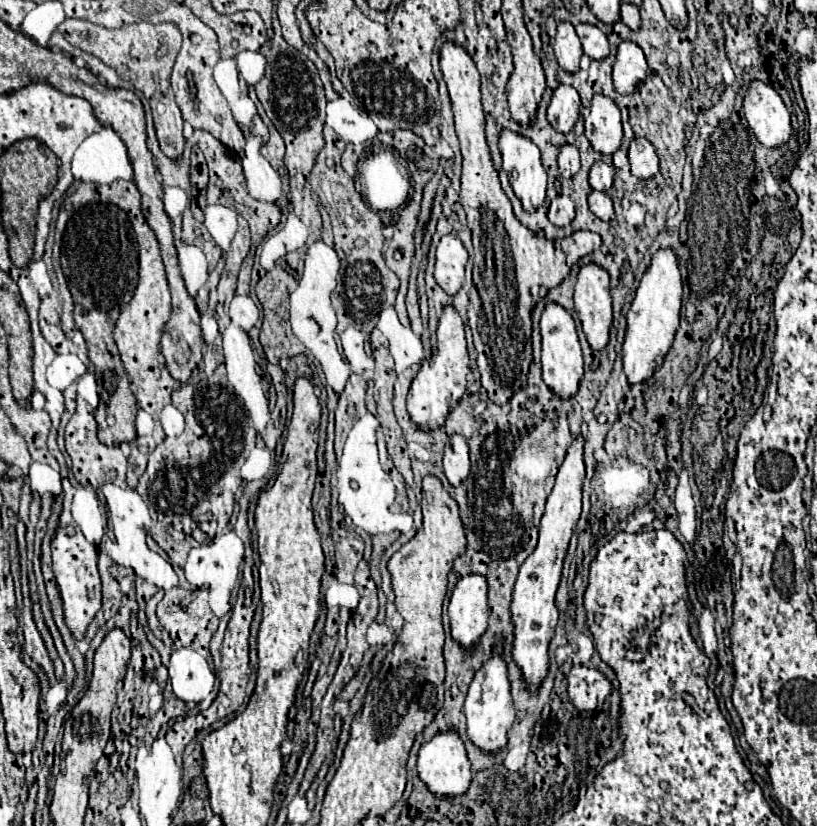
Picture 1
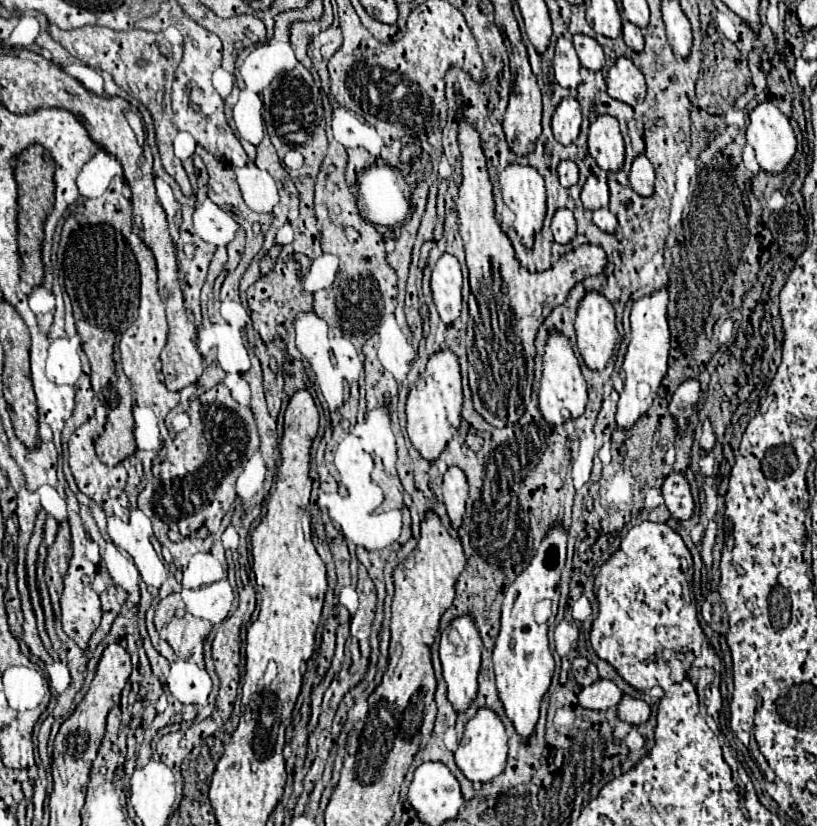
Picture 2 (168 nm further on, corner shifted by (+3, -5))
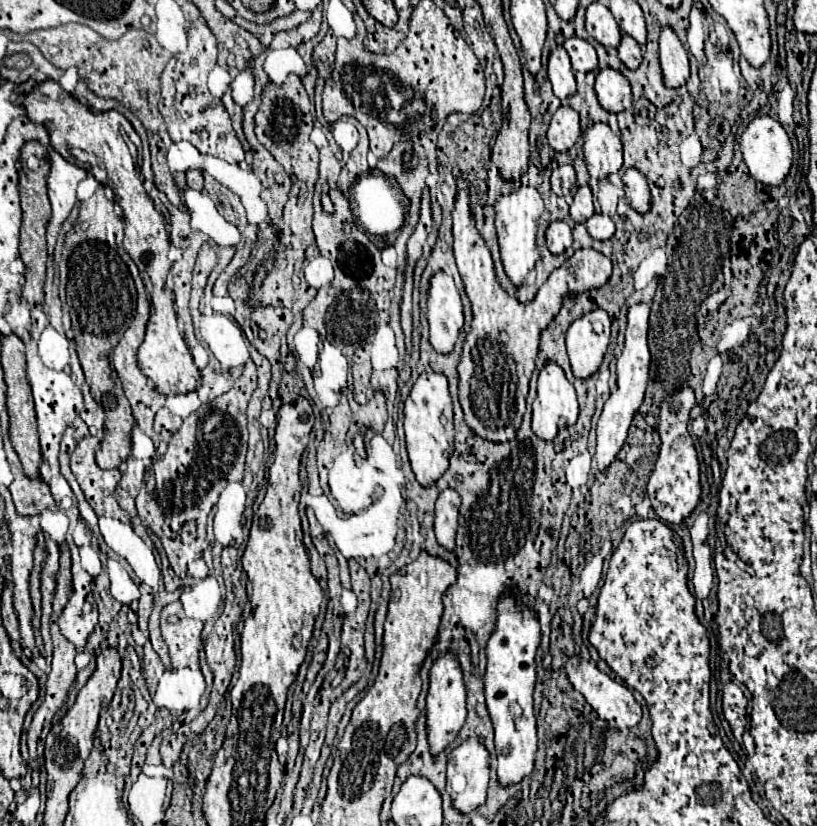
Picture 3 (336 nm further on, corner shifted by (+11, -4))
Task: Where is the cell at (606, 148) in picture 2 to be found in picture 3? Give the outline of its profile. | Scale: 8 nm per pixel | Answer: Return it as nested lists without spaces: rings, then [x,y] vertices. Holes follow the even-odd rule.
[[[592,124],[584,130],[584,158],[590,176],[606,178],[622,168],[622,142],[608,124]]]

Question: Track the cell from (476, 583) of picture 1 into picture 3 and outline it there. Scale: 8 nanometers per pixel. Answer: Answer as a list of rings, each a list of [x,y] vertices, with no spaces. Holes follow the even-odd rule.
[[[446,650],[438,660],[434,660],[430,668],[430,690],[426,698],[426,710],[428,710],[428,742],[430,752],[438,754],[442,752],[458,734],[466,720],[466,686],[462,678],[462,668],[458,666],[458,658]]]

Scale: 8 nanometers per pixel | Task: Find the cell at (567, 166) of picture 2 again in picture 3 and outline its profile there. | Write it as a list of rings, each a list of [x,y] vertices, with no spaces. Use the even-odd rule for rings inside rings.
[[[570,164],[556,166],[552,170],[552,192],[558,196],[568,196],[576,184],[576,174]]]

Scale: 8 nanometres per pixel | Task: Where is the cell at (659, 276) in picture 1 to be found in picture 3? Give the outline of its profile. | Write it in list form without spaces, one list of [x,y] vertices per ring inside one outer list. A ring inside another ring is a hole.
[[[634,304],[628,308],[628,328],[626,328],[626,344],[624,350],[616,362],[616,372],[618,372],[618,388],[616,392],[610,394],[610,398],[604,404],[604,410],[600,414],[598,426],[596,426],[596,436],[598,436],[598,446],[596,446],[596,462],[598,470],[606,470],[608,464],[616,458],[620,452],[626,436],[630,422],[634,418],[634,412],[642,406],[644,402],[644,392],[648,386],[650,378],[650,348],[648,348],[648,316],[650,316],[650,304]]]

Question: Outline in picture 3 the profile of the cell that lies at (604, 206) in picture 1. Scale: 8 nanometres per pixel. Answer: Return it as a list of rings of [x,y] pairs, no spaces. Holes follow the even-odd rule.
[[[594,214],[586,222],[586,228],[592,238],[612,238],[614,236],[614,222],[606,214]]]

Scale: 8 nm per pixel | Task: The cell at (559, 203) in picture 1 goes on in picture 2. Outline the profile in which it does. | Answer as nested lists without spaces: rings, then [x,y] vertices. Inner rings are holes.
[[[558,209],[556,215],[552,217],[552,235],[554,241],[560,245],[566,245],[574,239],[576,235],[576,221],[570,209]]]

